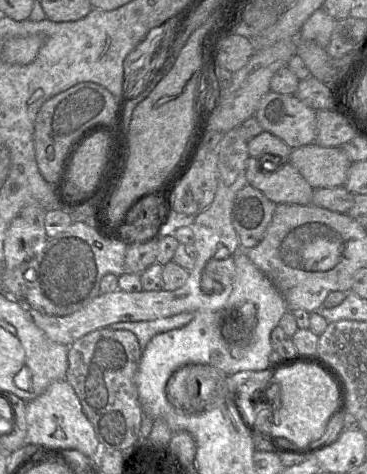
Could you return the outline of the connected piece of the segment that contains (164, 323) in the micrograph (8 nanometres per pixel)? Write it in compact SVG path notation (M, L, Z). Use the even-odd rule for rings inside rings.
M183 312L173 316L150 321L117 322L103 328L113 330L129 330L134 333L138 339L142 356L142 351L145 349L153 336L162 332L181 328L187 325L193 317L194 312Z

